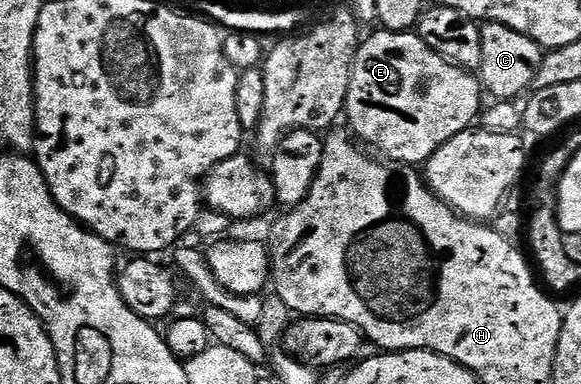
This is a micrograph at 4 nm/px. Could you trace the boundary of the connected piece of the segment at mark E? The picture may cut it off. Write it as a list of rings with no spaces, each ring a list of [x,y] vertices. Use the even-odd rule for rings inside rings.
[[[383,28],[377,31],[377,34],[372,34],[369,38],[367,35],[356,52],[346,103],[347,125],[361,143],[369,142],[370,145],[377,146],[382,153],[393,158],[393,163],[427,163],[432,154],[442,148],[442,144],[469,129],[475,123],[472,122],[475,118],[477,121],[482,110],[482,83],[473,71],[463,70],[461,66],[455,66],[438,56],[438,52],[431,50],[422,41],[419,33]],[[376,106],[381,106],[392,114],[376,114]]]

